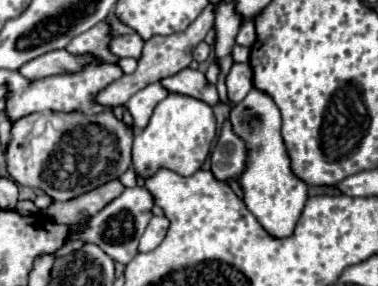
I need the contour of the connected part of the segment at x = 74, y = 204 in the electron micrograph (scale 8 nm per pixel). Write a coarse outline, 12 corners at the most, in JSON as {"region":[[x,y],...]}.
{"region":[[120,180],[68,202],[52,202],[44,214],[58,224],[76,224],[100,212],[120,192]]}

